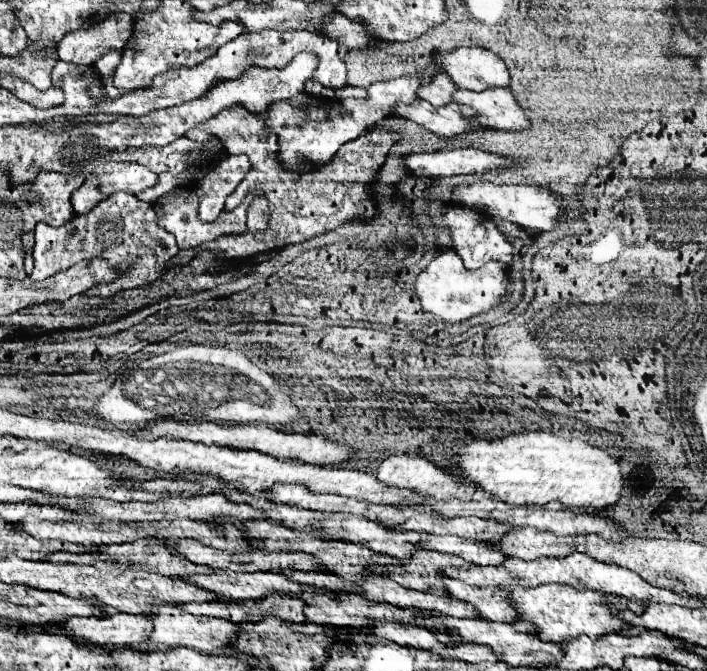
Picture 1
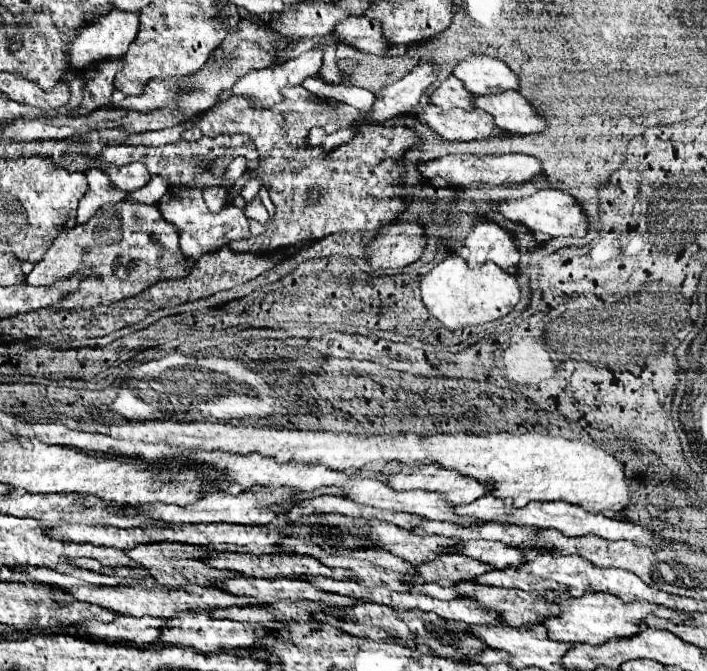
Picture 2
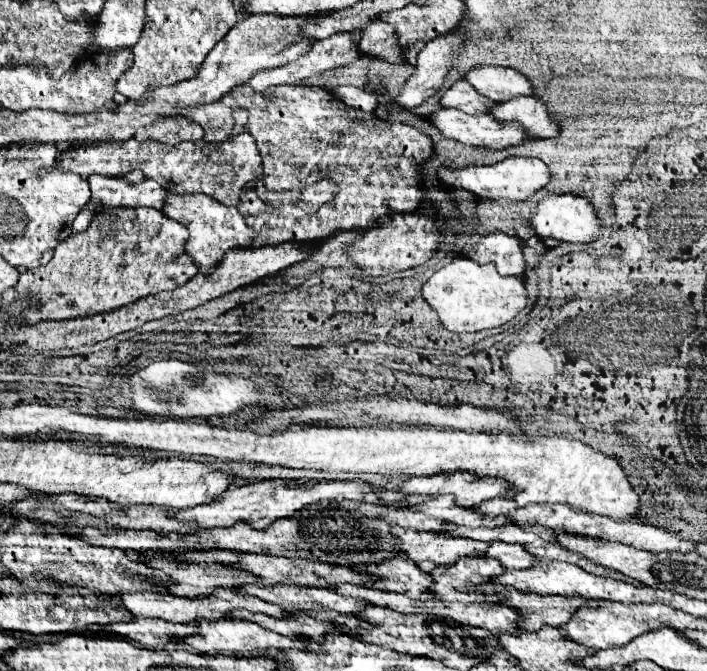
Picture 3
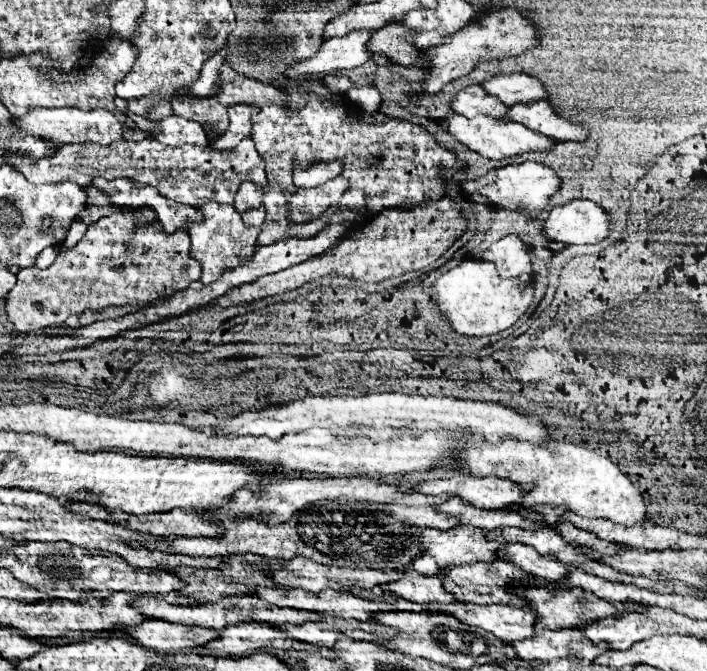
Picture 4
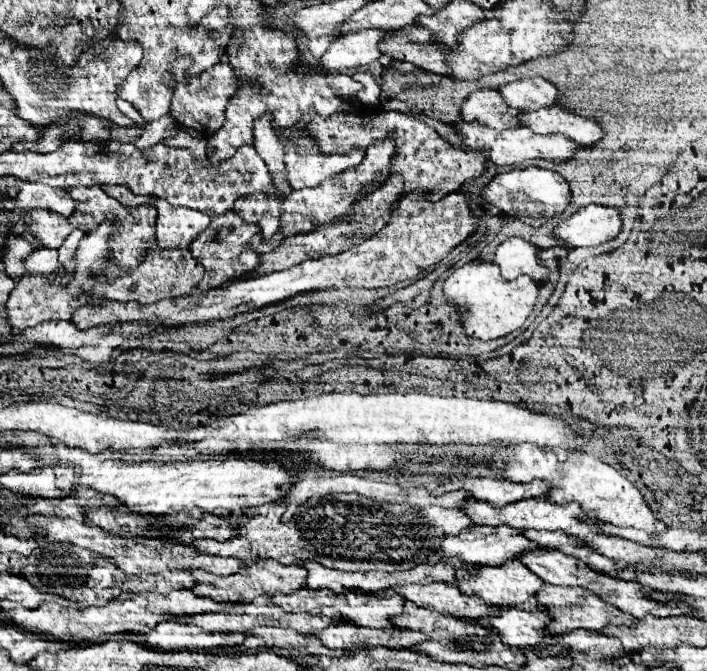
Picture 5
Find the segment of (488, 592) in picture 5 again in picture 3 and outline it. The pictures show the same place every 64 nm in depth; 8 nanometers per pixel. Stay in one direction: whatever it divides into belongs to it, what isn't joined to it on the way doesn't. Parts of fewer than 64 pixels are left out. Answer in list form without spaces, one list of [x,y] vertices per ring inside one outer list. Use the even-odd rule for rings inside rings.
[[[468,556],[458,558],[454,564],[440,564],[430,572],[434,598],[446,602],[484,602],[476,586],[500,572],[504,572],[504,568],[492,558]]]

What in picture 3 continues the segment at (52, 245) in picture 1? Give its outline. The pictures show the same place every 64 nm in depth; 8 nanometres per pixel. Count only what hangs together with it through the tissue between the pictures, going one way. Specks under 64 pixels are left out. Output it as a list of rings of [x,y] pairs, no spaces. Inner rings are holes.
[[[92,174],[90,190],[92,198],[86,204],[86,208],[94,210],[92,202],[100,202],[102,206],[108,208],[98,212],[86,230],[84,226],[78,226],[76,218],[72,224],[74,234],[60,240],[60,244],[54,248],[52,260],[44,266],[20,274],[16,290],[20,294],[32,292],[40,296],[42,304],[38,308],[24,310],[18,322],[62,320],[92,312],[108,312],[130,302],[136,302],[138,298],[144,298],[148,294],[172,290],[190,280],[198,272],[192,258],[184,252],[184,240],[188,238],[188,230],[176,220],[160,214],[166,190],[156,180],[144,180],[144,184],[130,186],[118,178]]]

